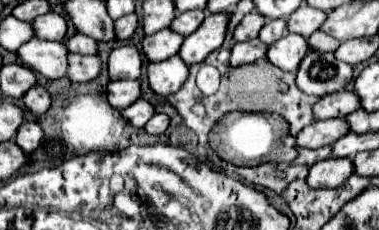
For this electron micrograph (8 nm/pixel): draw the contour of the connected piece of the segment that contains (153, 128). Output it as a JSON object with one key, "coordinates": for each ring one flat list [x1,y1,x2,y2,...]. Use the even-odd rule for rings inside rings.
{"coordinates":[[155,114,147,124,145,130,149,134,163,134,169,128,169,116,167,114]]}

